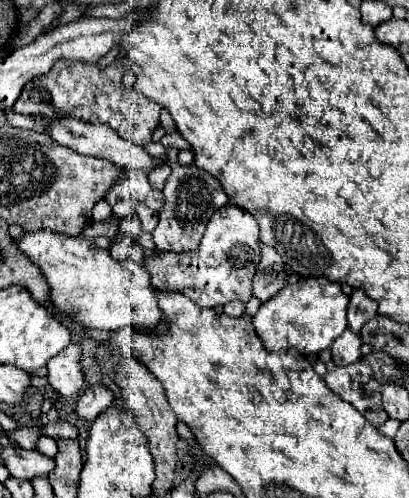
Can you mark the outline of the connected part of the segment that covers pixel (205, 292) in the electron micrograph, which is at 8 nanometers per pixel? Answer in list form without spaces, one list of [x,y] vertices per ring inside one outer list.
[[[227,204],[219,208],[207,222],[201,244],[193,252],[173,254],[173,252],[155,252],[145,258],[145,270],[151,274],[151,286],[159,292],[181,292],[193,298],[201,308],[223,306],[233,300],[249,302],[253,296],[251,280],[259,264],[259,226],[257,220],[237,208]]]

